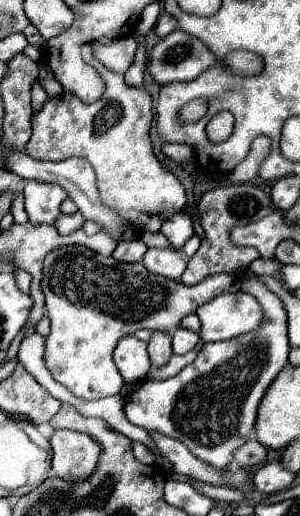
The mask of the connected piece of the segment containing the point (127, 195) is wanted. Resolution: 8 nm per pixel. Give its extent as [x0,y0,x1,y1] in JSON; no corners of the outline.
[27,43,187,227]

